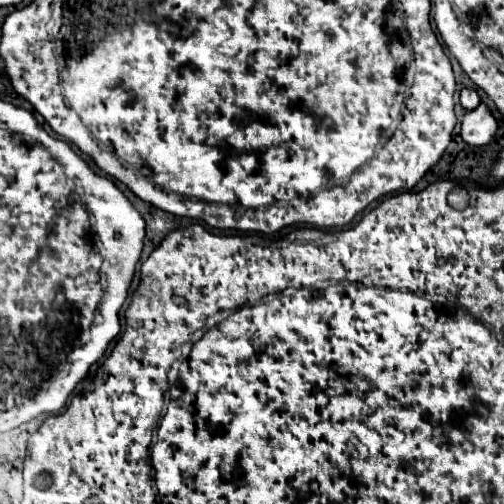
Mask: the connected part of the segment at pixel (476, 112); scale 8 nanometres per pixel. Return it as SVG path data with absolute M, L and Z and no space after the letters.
M480 103L476 109L472 109L470 113L464 115L460 137L468 145L476 145L476 147L488 145L496 133L496 127L498 127L496 119L488 111L488 107L484 103Z

